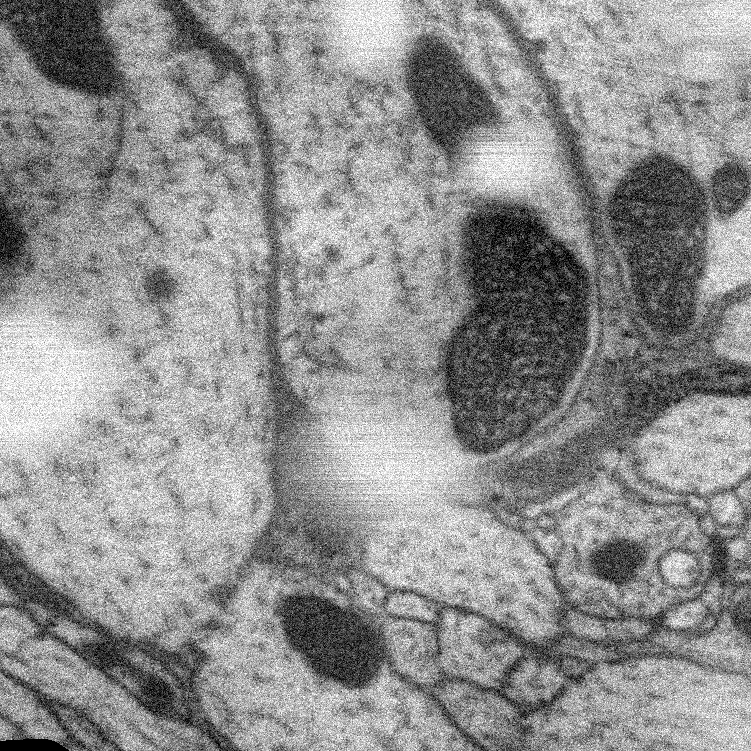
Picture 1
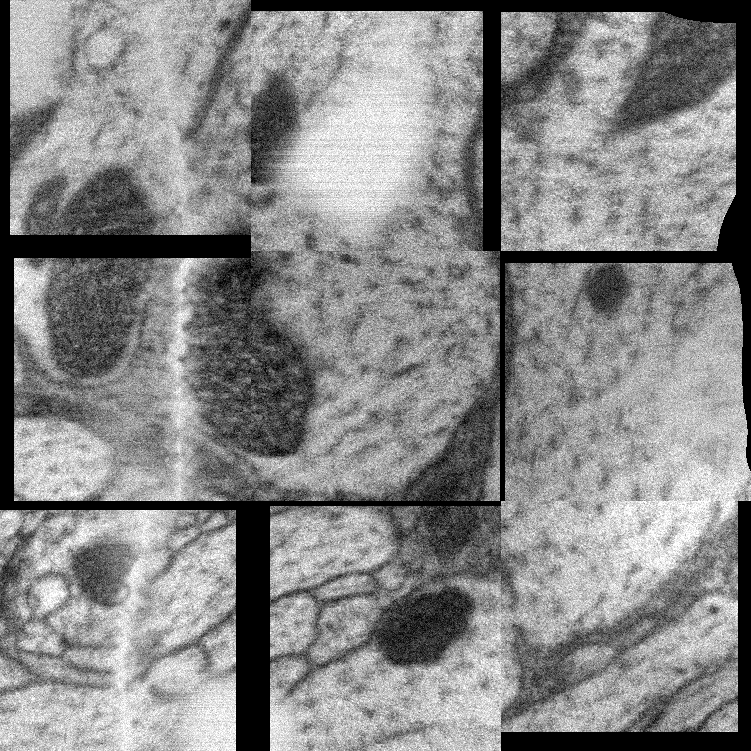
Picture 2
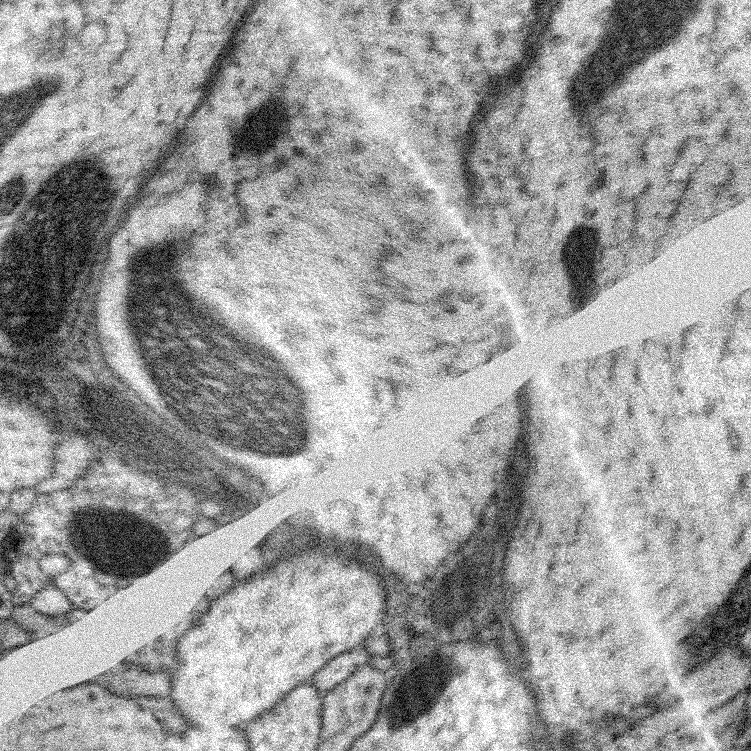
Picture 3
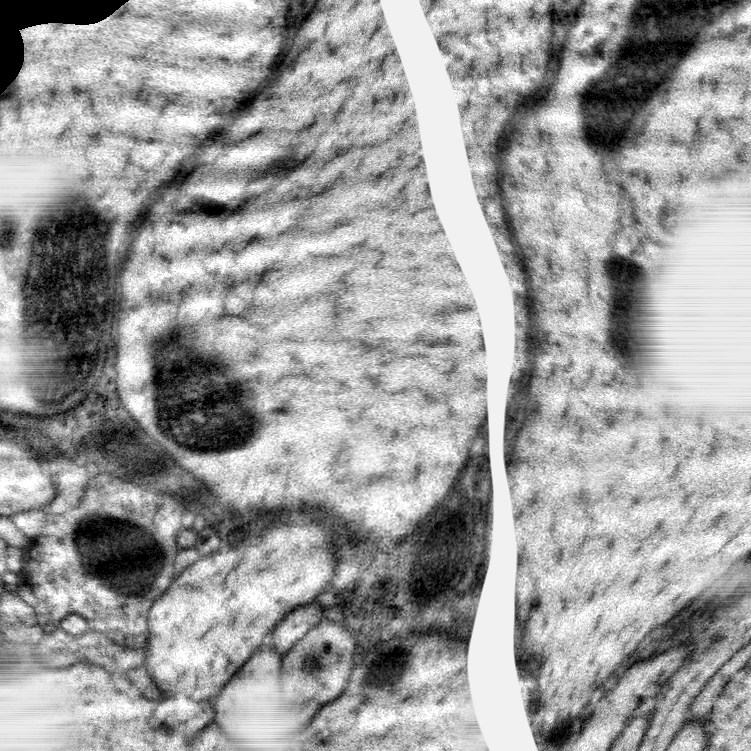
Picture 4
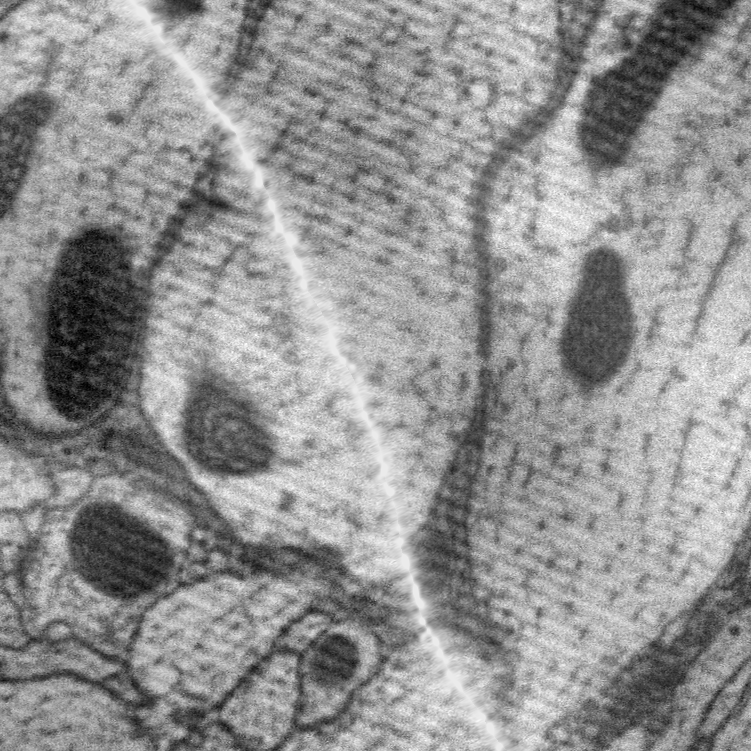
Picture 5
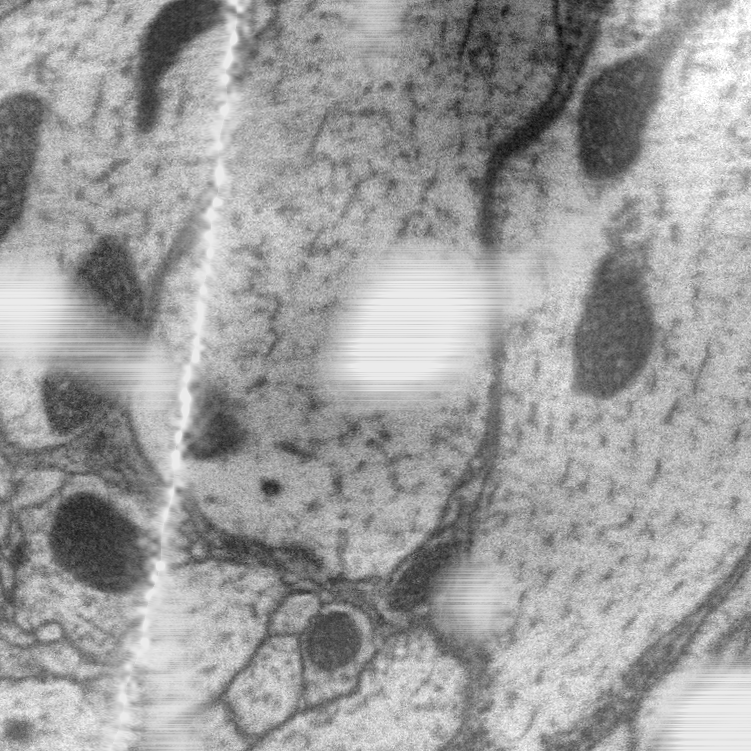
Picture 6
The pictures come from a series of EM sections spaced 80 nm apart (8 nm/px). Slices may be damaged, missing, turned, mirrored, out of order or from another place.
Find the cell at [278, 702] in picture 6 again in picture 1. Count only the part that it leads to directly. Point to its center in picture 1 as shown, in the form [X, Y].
[470, 647]

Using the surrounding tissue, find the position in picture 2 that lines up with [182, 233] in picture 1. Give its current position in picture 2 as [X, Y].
[571, 243]

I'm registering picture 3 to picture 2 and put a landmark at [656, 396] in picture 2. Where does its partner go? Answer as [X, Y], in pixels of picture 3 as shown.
[670, 402]

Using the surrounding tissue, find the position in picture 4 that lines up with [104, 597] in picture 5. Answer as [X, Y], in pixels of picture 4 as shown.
[110, 594]

